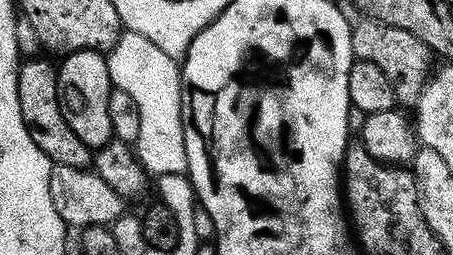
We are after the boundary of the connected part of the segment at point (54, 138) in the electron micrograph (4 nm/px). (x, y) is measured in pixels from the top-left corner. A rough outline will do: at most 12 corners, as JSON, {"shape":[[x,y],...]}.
{"shape":[[55,62],[18,67],[20,115],[54,165],[89,170],[92,150],[68,127]]}

